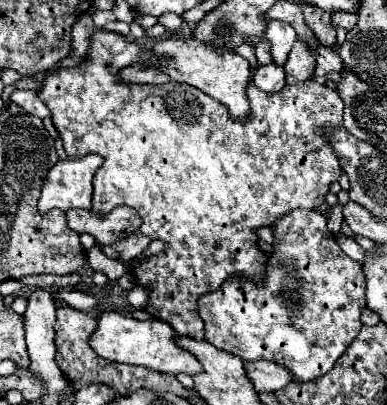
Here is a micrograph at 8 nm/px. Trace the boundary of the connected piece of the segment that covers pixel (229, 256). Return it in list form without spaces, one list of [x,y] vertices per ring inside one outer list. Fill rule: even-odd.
[[[96,30],[88,54],[94,56],[94,58],[80,62],[76,68],[60,68],[60,70],[48,74],[48,78],[42,82],[42,90],[38,94],[48,104],[50,112],[52,112],[52,122],[54,122],[54,126],[56,126],[56,130],[58,130],[62,142],[64,142],[64,150],[66,150],[68,156],[86,156],[86,154],[94,152],[94,154],[100,154],[104,158],[104,164],[100,166],[100,170],[97,171],[93,179],[92,212],[104,216],[110,210],[114,210],[116,206],[130,206],[142,216],[140,234],[134,234],[128,240],[120,240],[116,244],[98,246],[98,248],[108,258],[122,260],[124,264],[130,262],[128,266],[132,266],[132,274],[136,278],[136,284],[140,284],[142,288],[150,290],[148,302],[146,302],[146,308],[144,308],[146,312],[150,312],[154,318],[160,318],[164,322],[168,322],[180,336],[190,336],[194,340],[202,340],[204,338],[204,322],[200,320],[198,310],[196,310],[198,296],[202,296],[206,292],[212,292],[212,290],[218,290],[222,286],[222,282],[226,282],[226,280],[230,280],[234,276],[242,276],[242,278],[248,278],[252,282],[264,282],[264,264],[266,264],[268,258],[258,248],[258,240],[260,238],[258,238],[256,230],[262,228],[262,226],[272,228],[276,220],[280,220],[282,216],[286,216],[288,212],[292,212],[296,208],[310,208],[310,210],[318,208],[324,202],[324,196],[326,196],[326,192],[330,188],[330,182],[340,180],[342,170],[340,170],[338,158],[334,156],[332,148],[324,144],[326,140],[322,140],[316,130],[322,128],[322,126],[338,126],[338,124],[342,124],[342,108],[344,108],[344,104],[342,104],[340,96],[334,90],[330,90],[324,84],[318,84],[314,80],[308,80],[308,82],[302,82],[302,84],[284,86],[280,92],[276,93],[262,92],[254,84],[248,84],[248,100],[252,104],[252,114],[248,114],[248,120],[232,120],[228,116],[228,108],[224,108],[224,104],[220,104],[218,100],[206,96],[204,92],[196,90],[192,86],[176,86],[174,82],[170,82],[170,84],[162,84],[158,88],[154,84],[124,84],[124,82],[120,82],[116,78],[118,70],[130,66],[134,62],[134,58],[140,54],[140,48],[136,44],[128,42],[128,38],[124,38],[120,34],[112,34],[112,32],[106,32],[106,30]],[[152,240],[162,240],[166,244],[166,250],[162,250],[160,254],[154,254],[150,258],[142,258],[144,250],[150,246]]]

